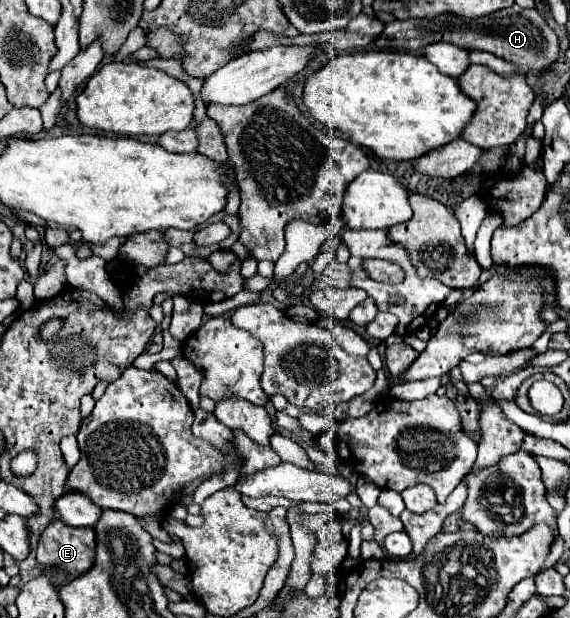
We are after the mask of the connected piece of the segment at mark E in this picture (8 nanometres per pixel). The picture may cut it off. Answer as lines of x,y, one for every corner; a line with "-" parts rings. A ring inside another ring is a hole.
54,520
38,540
38,564
56,574
78,576
88,572
94,562
94,530
72,528

